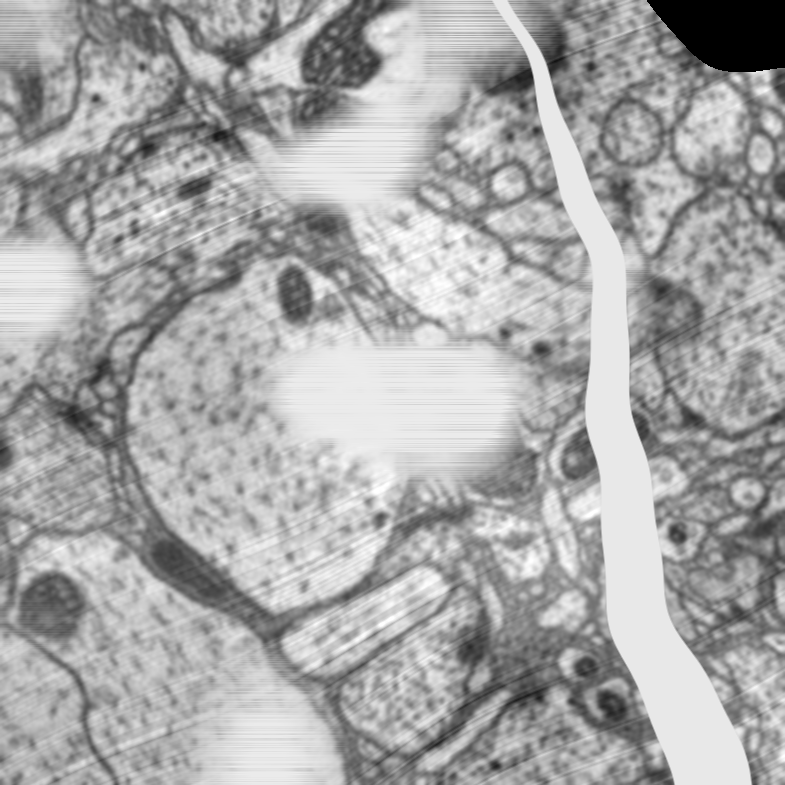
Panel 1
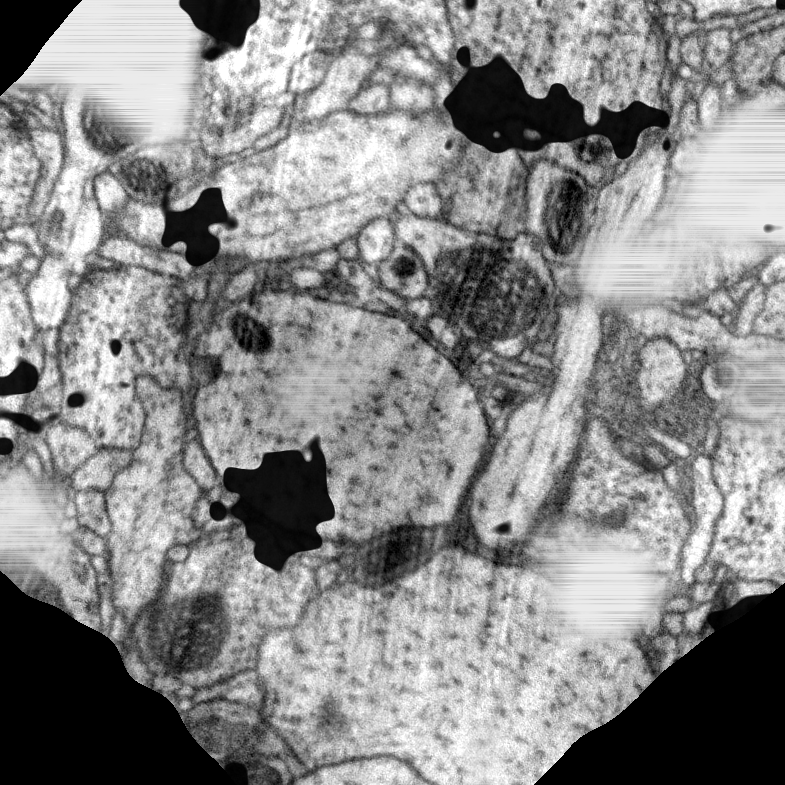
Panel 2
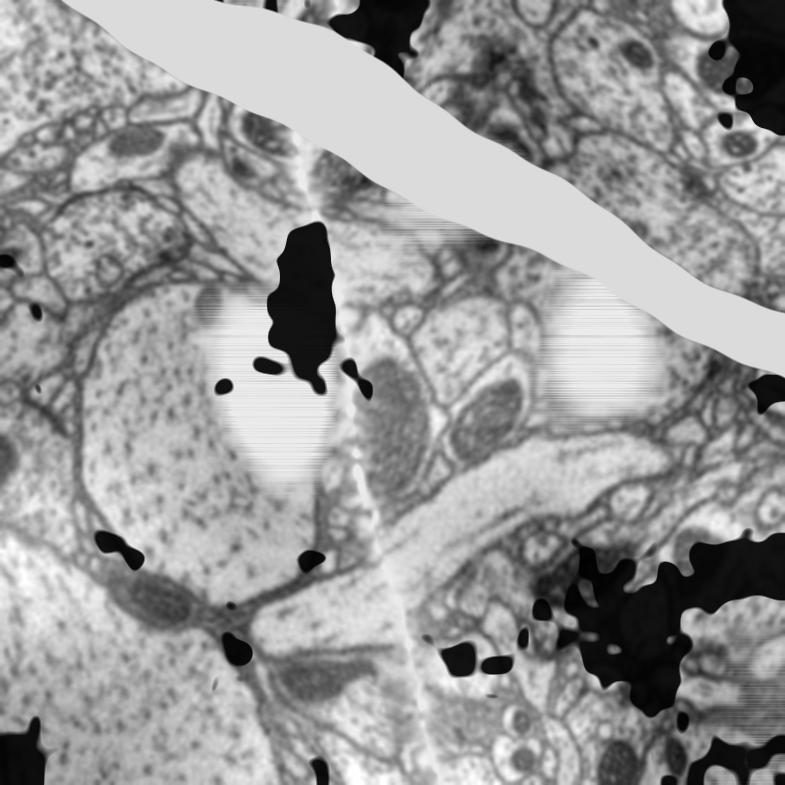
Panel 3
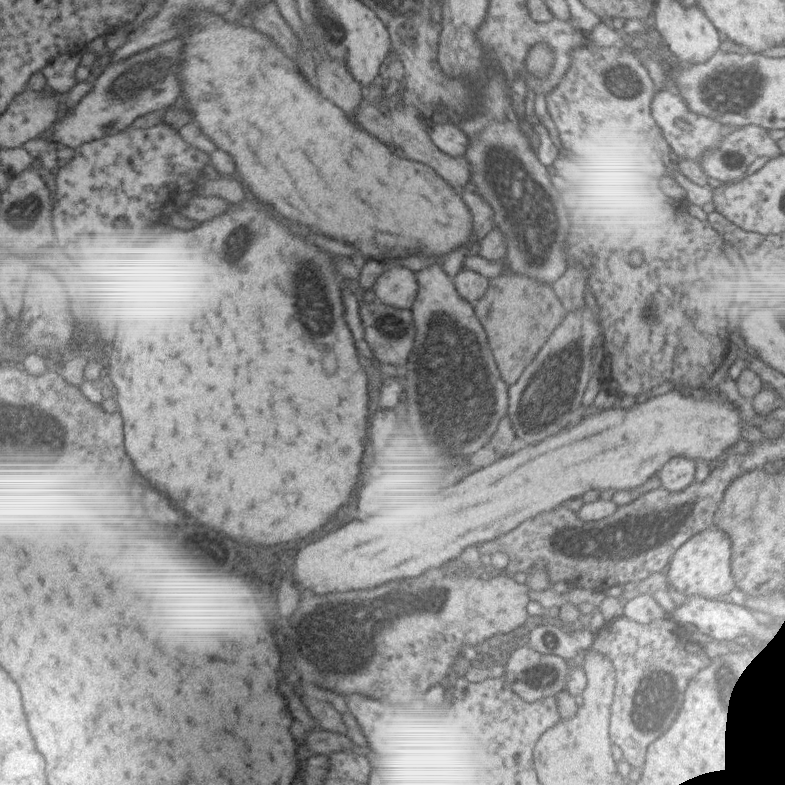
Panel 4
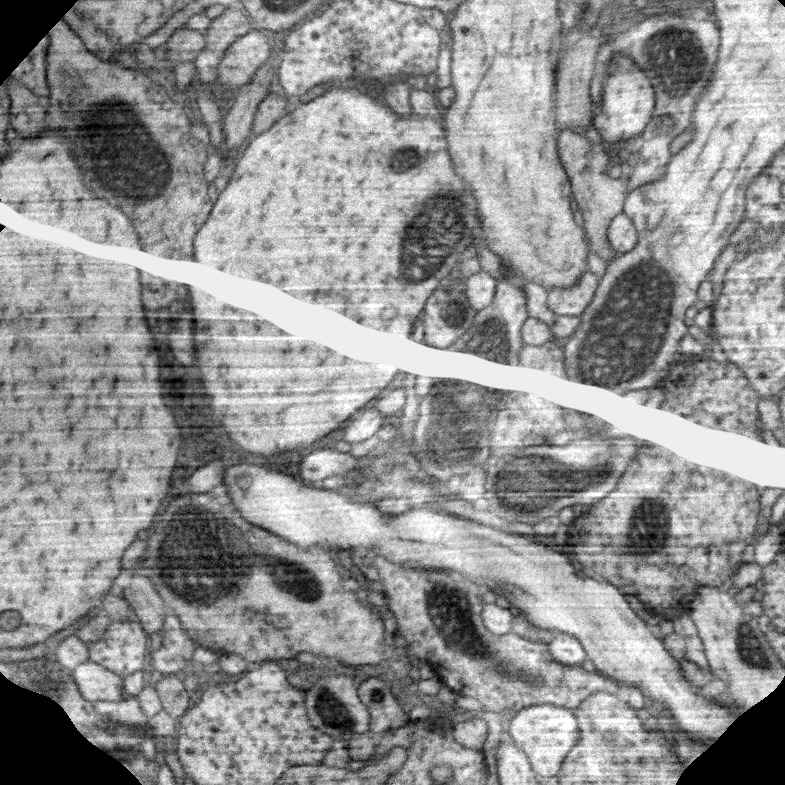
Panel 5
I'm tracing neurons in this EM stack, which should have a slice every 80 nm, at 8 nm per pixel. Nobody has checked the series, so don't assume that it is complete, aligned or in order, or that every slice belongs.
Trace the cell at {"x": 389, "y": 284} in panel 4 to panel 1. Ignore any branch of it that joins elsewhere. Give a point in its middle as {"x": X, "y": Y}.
{"x": 429, "y": 335}

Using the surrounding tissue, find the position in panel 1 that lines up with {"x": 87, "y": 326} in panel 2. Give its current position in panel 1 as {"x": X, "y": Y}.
{"x": 176, "y": 155}

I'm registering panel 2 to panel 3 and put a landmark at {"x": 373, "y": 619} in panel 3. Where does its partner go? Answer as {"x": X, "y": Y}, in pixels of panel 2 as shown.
{"x": 553, "y": 421}

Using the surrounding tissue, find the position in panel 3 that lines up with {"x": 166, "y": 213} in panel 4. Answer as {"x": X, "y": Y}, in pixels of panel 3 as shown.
{"x": 147, "y": 259}

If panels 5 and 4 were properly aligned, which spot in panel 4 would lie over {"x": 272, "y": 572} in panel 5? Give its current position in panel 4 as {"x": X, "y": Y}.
{"x": 398, "y": 609}

